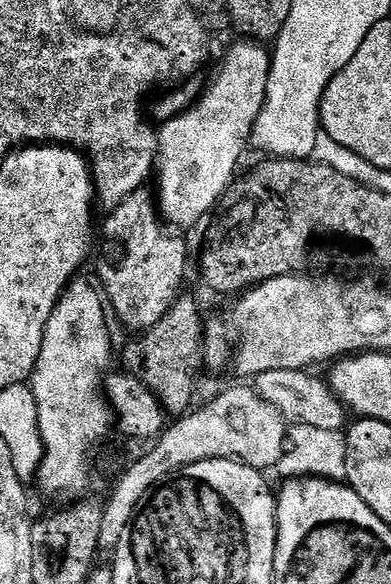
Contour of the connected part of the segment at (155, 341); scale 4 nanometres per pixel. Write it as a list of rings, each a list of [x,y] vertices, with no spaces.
[[[177,300],[158,324],[133,337],[136,339],[123,347],[123,369],[129,374],[137,375],[144,382],[150,393],[160,401],[165,415],[183,416],[193,409],[196,369],[201,369],[202,366],[202,343],[205,333],[206,321],[204,322],[203,316],[200,315],[199,304]]]

